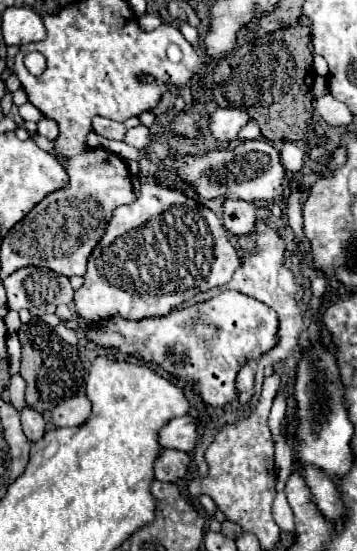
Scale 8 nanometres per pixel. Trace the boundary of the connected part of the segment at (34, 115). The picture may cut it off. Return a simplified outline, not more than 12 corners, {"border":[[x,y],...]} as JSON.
{"border":[[31,103],[19,107],[25,121],[39,121],[43,115]]}

